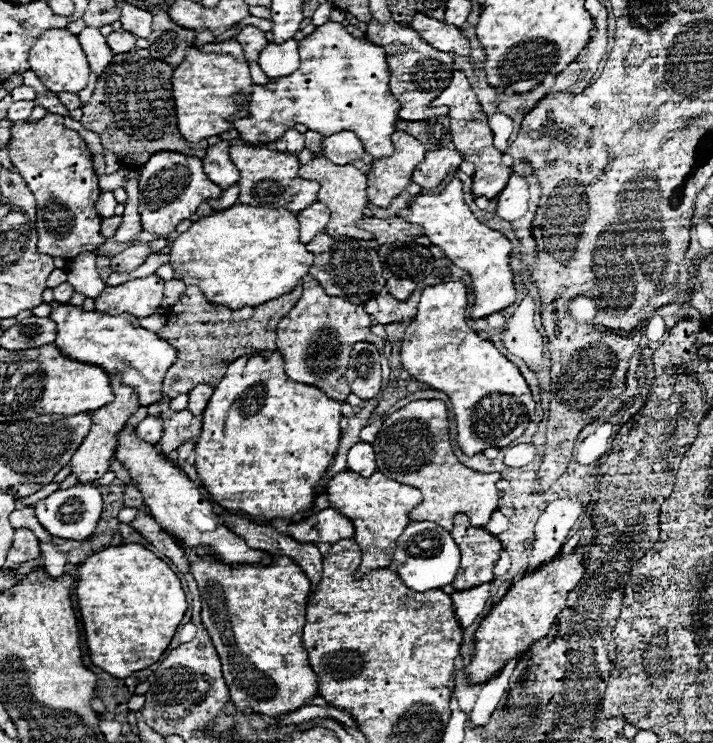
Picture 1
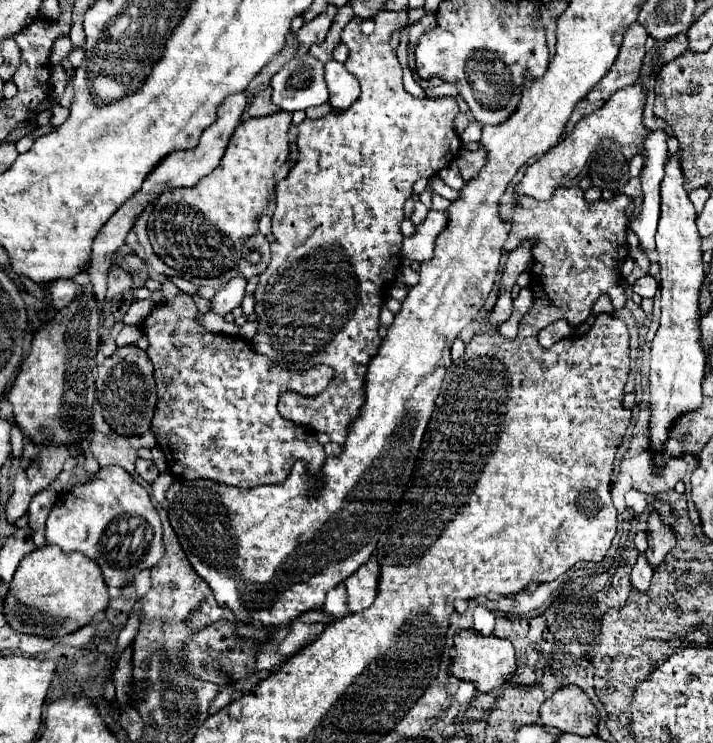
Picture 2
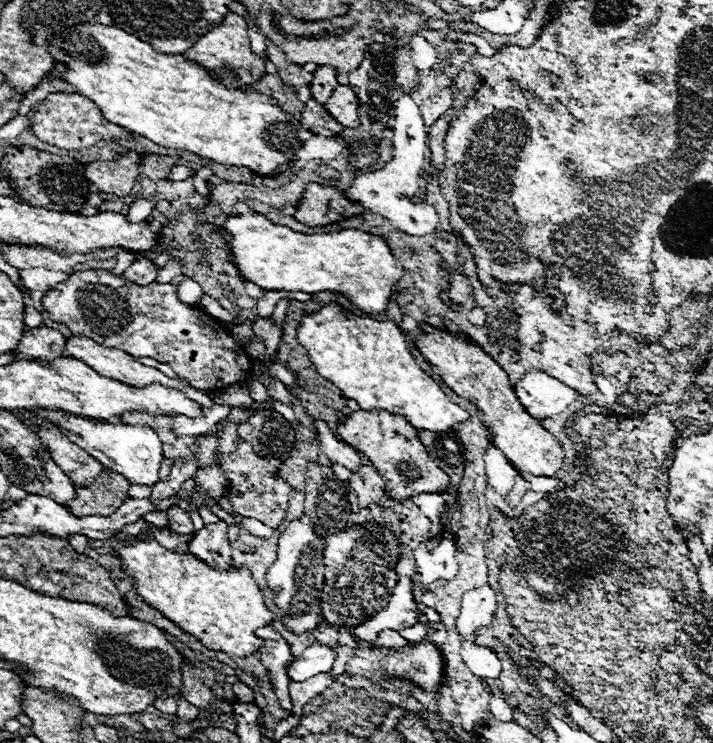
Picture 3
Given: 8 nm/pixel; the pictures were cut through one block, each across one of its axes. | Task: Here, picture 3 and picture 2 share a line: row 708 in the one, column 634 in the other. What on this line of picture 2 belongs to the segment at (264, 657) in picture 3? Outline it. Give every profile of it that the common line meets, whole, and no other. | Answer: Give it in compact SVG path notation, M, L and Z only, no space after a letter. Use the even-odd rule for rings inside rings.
M642 276L636 280L636 284L632 286L632 292L640 294L642 298L654 298L658 290L658 282L652 278L652 276Z

